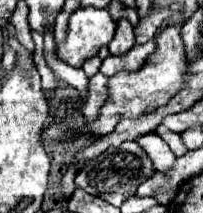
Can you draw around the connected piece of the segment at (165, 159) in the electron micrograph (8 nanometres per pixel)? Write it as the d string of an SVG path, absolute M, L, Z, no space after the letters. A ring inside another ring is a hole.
M155 132L145 134L145 136L137 138L135 142L137 142L137 144L139 144L147 154L149 154L149 158L151 158L155 170L159 170L159 172L169 170L171 164L175 162L173 152L169 150L169 146L167 146L167 144L165 144L165 142L155 134Z

